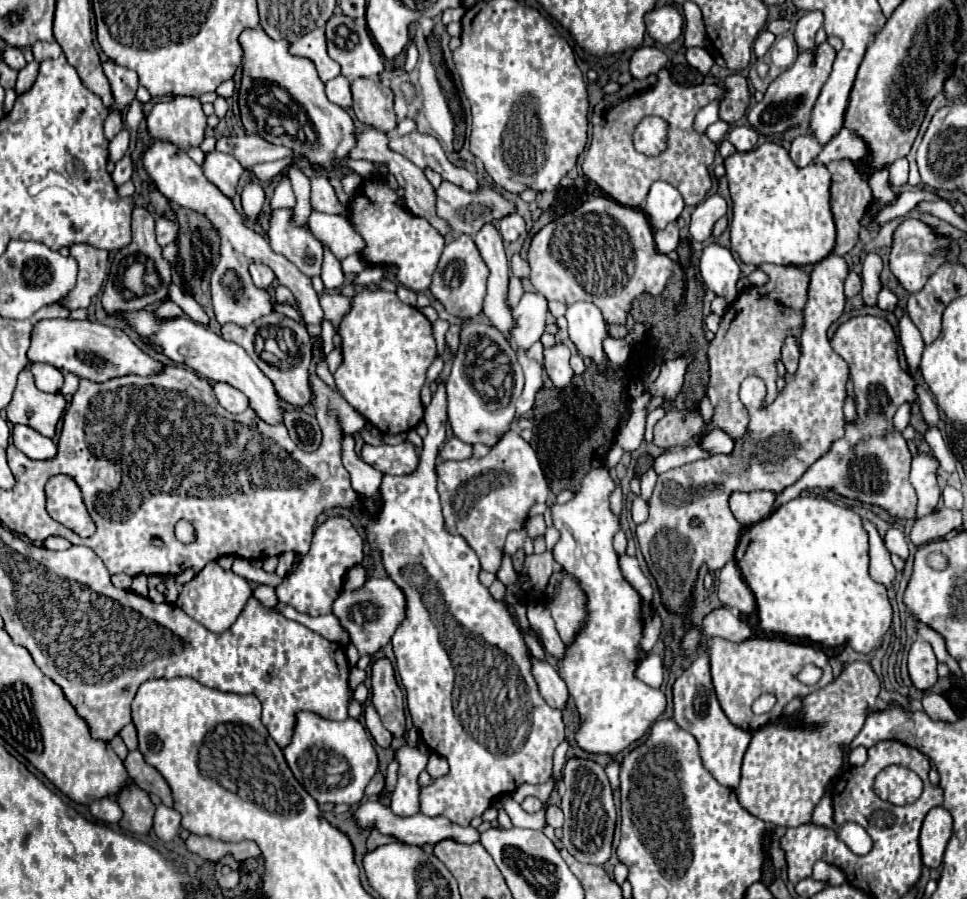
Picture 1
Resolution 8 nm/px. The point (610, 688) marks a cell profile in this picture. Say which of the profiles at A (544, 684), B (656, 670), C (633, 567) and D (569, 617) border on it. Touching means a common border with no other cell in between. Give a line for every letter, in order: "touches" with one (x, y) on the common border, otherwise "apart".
A: touches (564, 681)
B: touches (640, 678)
C: touches (629, 581)
D: touches (584, 605)

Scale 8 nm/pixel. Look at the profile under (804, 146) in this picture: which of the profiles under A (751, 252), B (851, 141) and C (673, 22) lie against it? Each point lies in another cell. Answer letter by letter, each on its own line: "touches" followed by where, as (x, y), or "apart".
A: touches (797, 165)
B: touches (817, 155)
C: apart

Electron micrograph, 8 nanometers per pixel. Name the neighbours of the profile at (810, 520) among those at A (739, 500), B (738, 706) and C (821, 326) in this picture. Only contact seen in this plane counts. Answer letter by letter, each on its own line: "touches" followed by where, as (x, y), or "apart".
A: touches (760, 519)
B: touches (814, 643)
C: touches (737, 543)

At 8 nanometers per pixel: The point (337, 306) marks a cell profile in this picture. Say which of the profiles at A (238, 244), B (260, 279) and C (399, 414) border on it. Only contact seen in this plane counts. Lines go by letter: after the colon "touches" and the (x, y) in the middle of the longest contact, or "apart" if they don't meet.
A: touches (321, 307)
B: apart
C: touches (342, 320)

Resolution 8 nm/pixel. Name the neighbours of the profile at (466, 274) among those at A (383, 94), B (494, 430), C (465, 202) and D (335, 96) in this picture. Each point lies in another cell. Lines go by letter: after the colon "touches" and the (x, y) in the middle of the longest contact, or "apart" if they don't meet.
A: apart
B: touches (469, 318)
C: touches (461, 235)
D: apart

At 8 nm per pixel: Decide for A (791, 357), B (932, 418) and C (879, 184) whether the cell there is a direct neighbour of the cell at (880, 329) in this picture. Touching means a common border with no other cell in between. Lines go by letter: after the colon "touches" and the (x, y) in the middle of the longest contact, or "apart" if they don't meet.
A: apart
B: touches (915, 392)
C: apart

